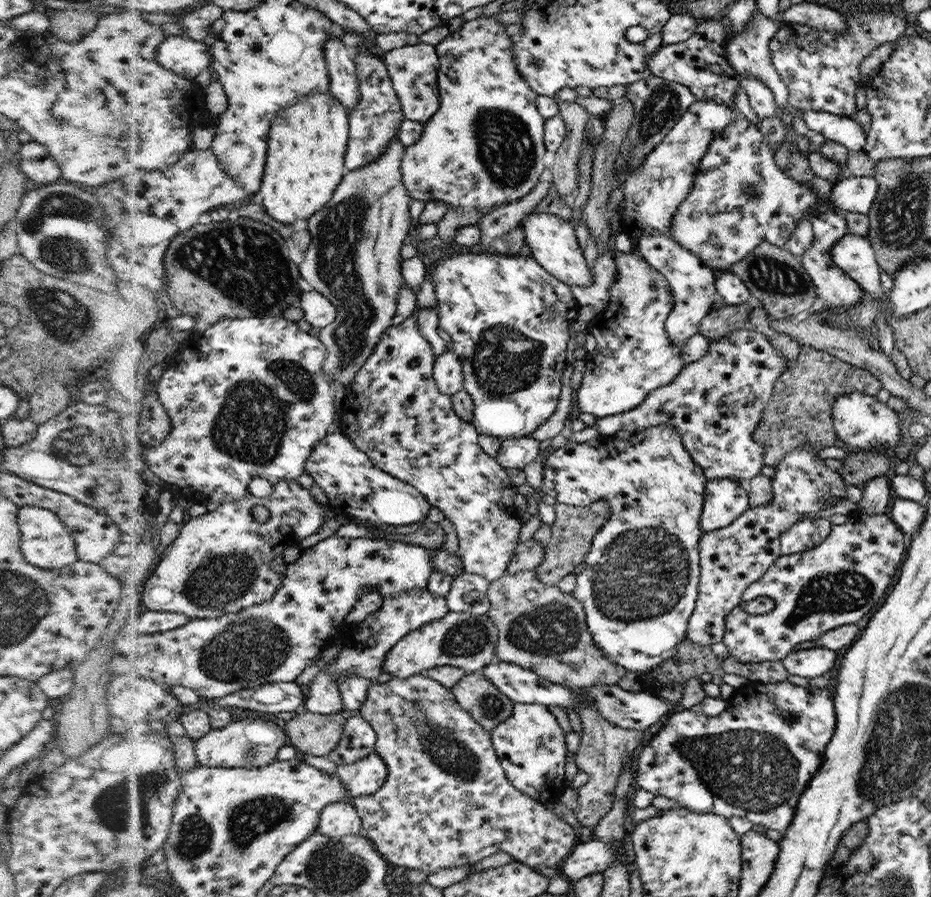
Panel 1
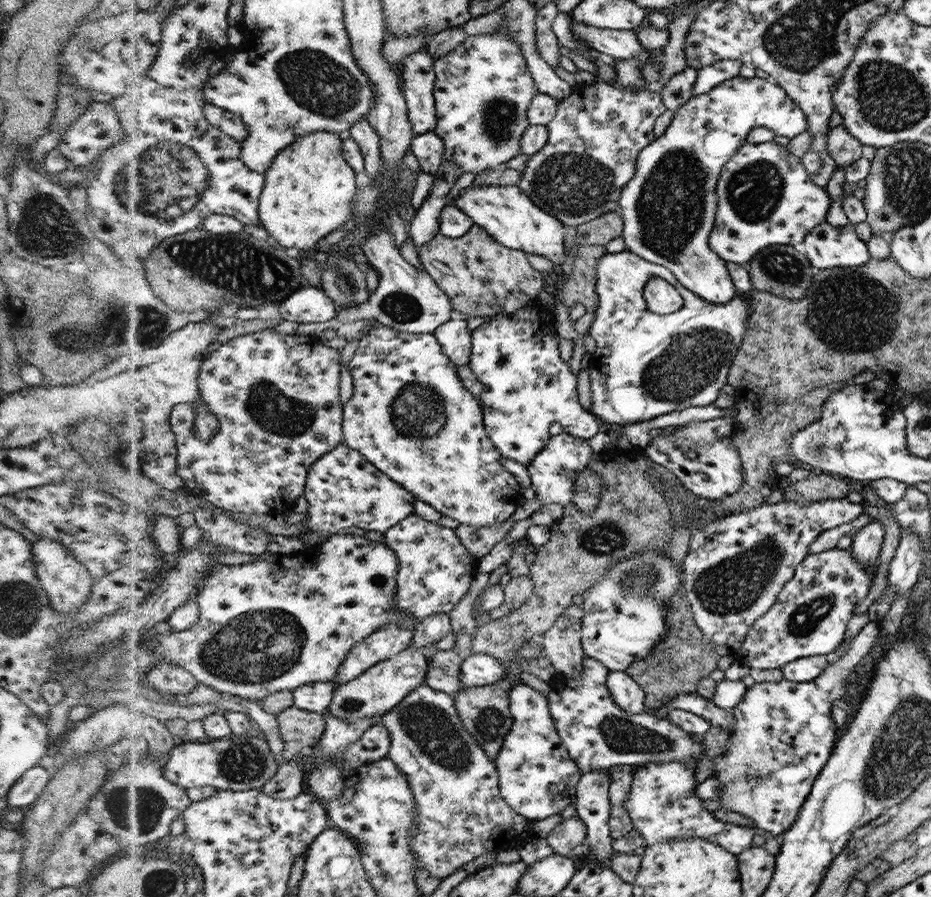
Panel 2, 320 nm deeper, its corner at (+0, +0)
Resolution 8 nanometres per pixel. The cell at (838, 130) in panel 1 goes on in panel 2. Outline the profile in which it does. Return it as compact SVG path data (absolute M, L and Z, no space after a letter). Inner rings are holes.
M736 78L725 80L706 94L693 96L675 112L670 125L658 138L639 152L635 176L623 188L619 200L622 210L625 246L644 260L673 272L676 280L709 304L726 304L738 296L738 290L727 268L727 261L711 248L718 198L716 185L724 165L731 160L755 128L766 127L778 136L794 138L807 130L807 115L788 96L788 92L770 78Z

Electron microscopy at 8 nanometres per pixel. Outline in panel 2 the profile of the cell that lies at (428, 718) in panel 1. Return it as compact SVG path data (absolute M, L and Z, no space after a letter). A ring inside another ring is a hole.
M423 684L418 688L415 688L402 703L397 704L393 710L387 712L387 714L382 715L378 718L380 724L386 726L390 733L390 749L386 757L390 760L395 761L395 764L406 774L409 780L409 785L411 786L411 791L415 796L415 803L417 804L417 830L411 838L411 849L413 850L413 855L423 862L425 868L433 877L448 878L452 876L453 872L462 868L463 864L474 860L477 856L483 855L485 852L492 851L493 853L498 853L500 850L512 850L512 848L521 848L531 839L536 838L534 834L529 831L529 825L532 821L528 820L526 816L522 816L517 812L514 812L510 808L509 804L500 796L499 791L499 776L496 770L496 765L494 759L484 752L482 745L478 743L474 736L467 731L467 728L462 724L460 717L458 716L457 710L455 709L455 700L450 697L448 693L442 692L439 689L433 689Z

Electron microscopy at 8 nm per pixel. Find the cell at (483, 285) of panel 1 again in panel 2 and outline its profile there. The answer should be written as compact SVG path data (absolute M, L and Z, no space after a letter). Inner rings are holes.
M552 311L538 313L536 321L515 320L514 313L495 314L472 325L472 351L470 362L467 364L476 378L483 384L479 402L482 408L483 424L486 436L494 448L501 452L503 459L512 459L524 466L532 463L534 457L548 444L548 428L560 424L566 434L583 439L591 439L594 434L602 432L598 426L595 414L588 414L576 394L576 376L570 368L560 360L558 342L554 332L556 322Z

